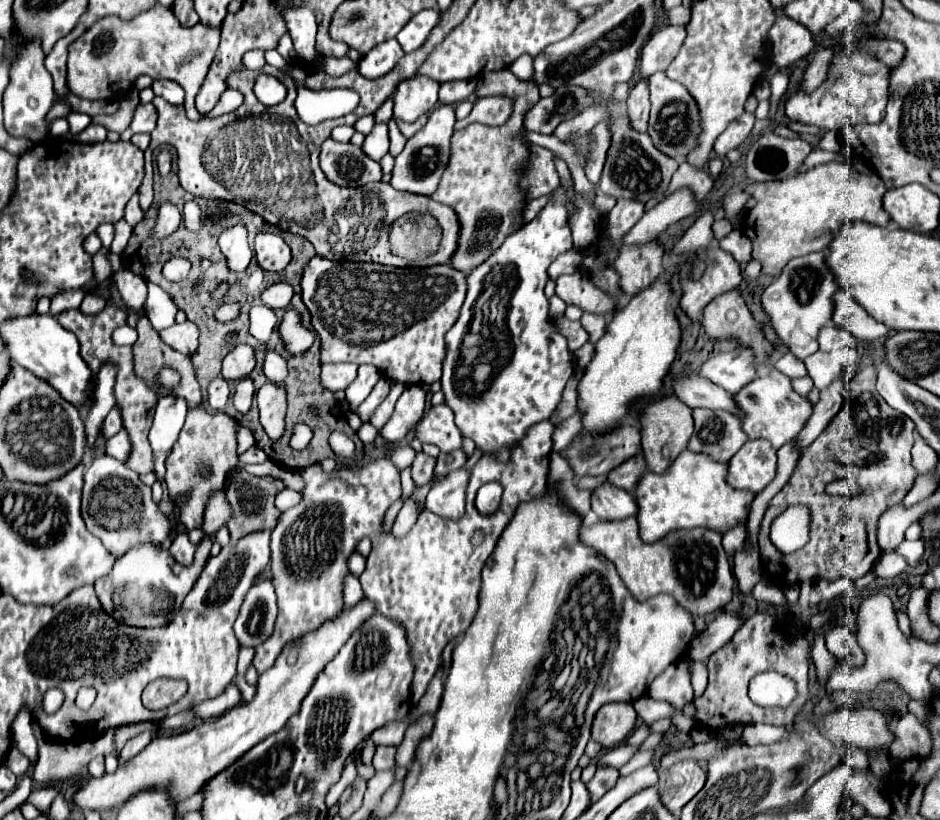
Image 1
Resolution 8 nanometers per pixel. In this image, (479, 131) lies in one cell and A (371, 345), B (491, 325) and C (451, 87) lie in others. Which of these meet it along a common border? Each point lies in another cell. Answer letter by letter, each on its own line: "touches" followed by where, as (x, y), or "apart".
A: touches (457, 268)
B: touches (493, 250)
C: touches (474, 87)

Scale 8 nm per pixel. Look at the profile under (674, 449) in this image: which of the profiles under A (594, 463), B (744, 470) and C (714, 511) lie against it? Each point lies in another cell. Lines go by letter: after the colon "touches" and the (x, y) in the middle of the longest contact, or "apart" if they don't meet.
A: touches (640, 437)
B: apart
C: touches (669, 466)

